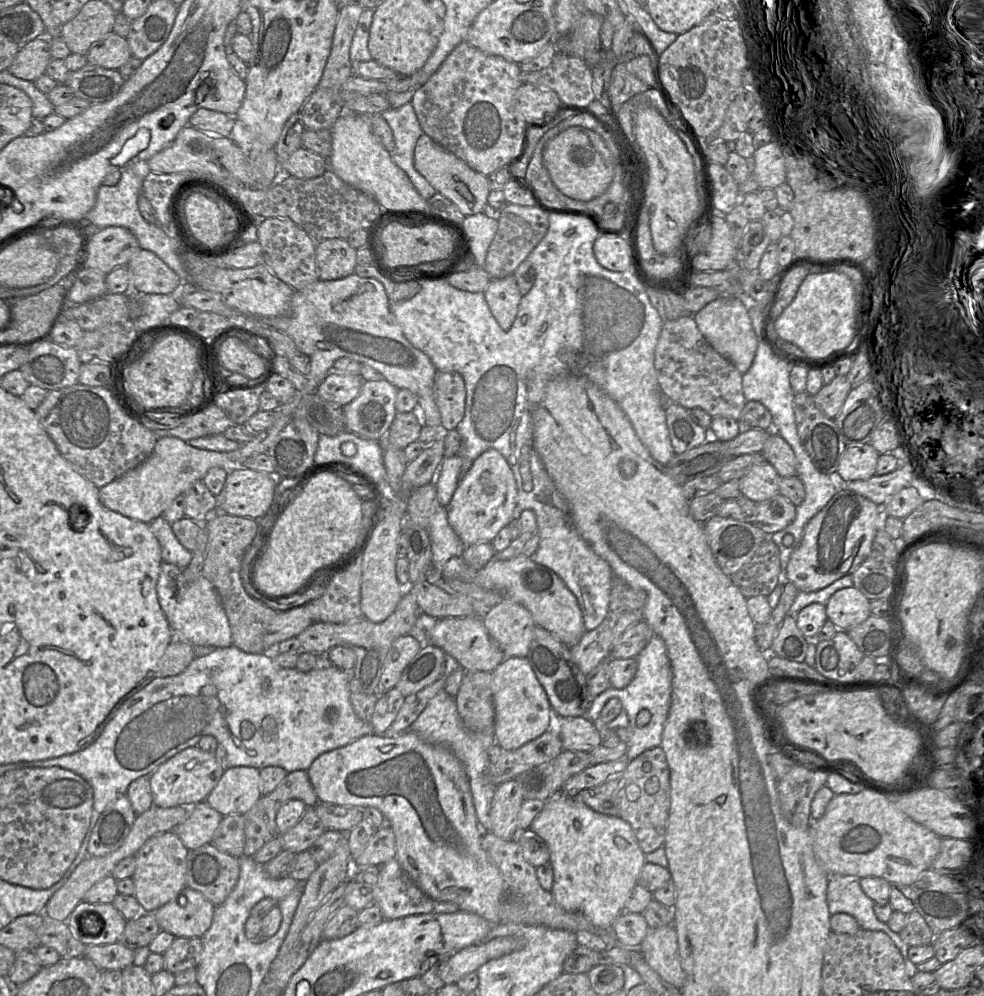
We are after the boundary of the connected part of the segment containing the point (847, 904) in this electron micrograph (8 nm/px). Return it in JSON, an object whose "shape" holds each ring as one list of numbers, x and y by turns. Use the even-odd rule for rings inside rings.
{"shape":[[837,873,830,874,827,903,831,915,847,913,857,920,862,929,886,933,905,958,908,976,913,977,918,972,917,965,908,959,910,946,902,940,898,933,891,930,887,923,880,921,876,917,874,912,875,902,862,890,859,877]]}

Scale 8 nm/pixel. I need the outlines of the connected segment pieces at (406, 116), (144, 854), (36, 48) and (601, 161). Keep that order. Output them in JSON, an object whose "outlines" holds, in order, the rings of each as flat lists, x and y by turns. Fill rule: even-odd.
{"outlines":[[[411,102,398,108,389,108,381,116,390,126,395,147,391,153,395,164,409,177,418,193,426,200,437,190,422,176,414,166,414,152,417,140,424,133]],[[173,831,151,837,134,855,136,868,131,877,135,884,137,901,144,913,153,913,166,903,177,899,187,887,186,871,189,850]],[[45,33,22,45,7,70,18,78,34,81,46,73,51,58,50,38]],[[573,126,554,137,543,151,543,163,554,185,580,201,603,194,613,179,613,156,601,136,586,127]]]}

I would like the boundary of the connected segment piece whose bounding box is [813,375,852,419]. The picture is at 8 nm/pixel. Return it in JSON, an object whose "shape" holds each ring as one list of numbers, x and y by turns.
{"shape":[[837,375,813,395,816,406,829,418,835,418,852,390,847,376]]}

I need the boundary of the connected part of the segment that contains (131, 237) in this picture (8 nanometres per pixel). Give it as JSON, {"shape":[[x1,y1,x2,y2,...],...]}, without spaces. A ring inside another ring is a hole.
{"shape":[[109,226,89,235,87,256,83,266,108,274,120,266,126,266,141,249,135,235,128,228]]}

